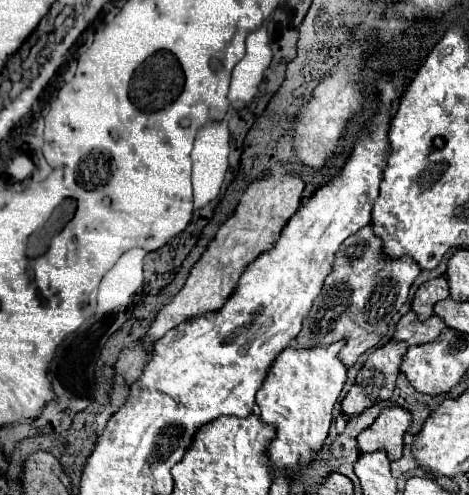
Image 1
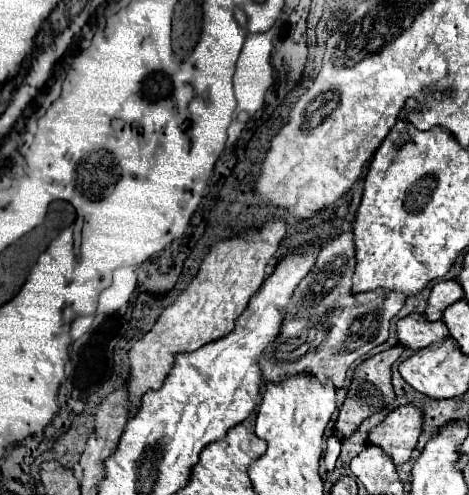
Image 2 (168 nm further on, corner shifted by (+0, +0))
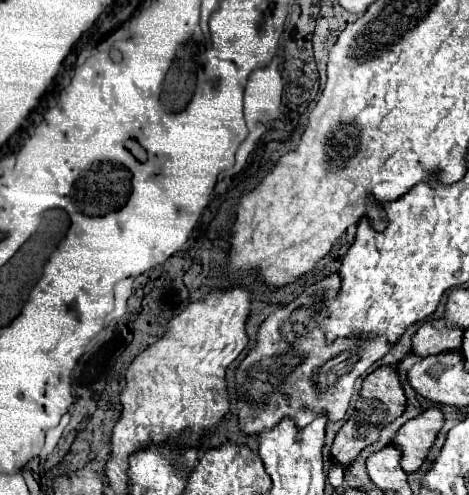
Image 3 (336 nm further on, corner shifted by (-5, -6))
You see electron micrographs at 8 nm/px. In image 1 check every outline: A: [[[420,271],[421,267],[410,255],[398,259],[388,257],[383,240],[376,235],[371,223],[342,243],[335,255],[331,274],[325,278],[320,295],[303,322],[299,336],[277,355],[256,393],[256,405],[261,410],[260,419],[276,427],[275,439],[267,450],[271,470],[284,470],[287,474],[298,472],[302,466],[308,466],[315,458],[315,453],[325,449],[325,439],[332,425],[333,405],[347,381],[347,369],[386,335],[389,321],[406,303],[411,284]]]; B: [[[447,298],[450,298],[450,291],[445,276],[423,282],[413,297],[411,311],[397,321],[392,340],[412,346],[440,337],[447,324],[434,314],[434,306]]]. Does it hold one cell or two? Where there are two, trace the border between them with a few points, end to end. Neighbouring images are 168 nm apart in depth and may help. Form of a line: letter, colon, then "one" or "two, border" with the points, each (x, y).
A: two, border (290, 346), (292, 344), (327, 344), (342, 338), (345, 343), (338, 356), (348, 367)
B: two, border (411, 311), (420, 320), (424, 320), (433, 314)

